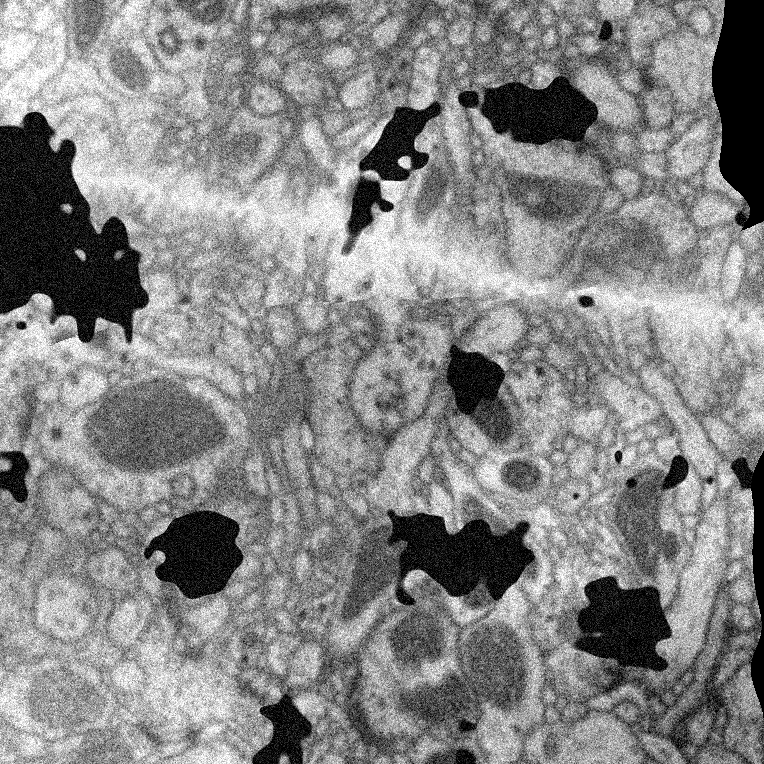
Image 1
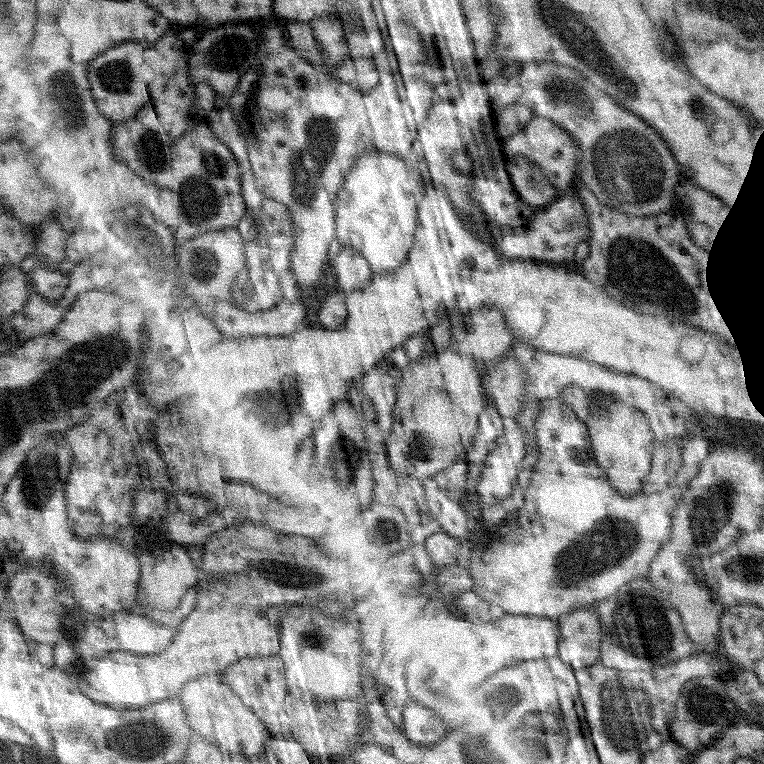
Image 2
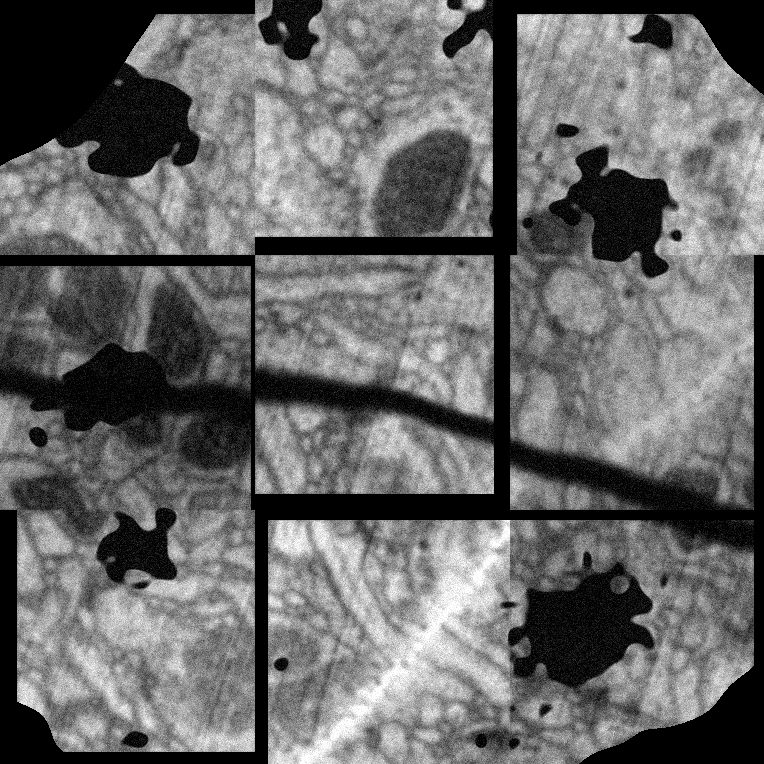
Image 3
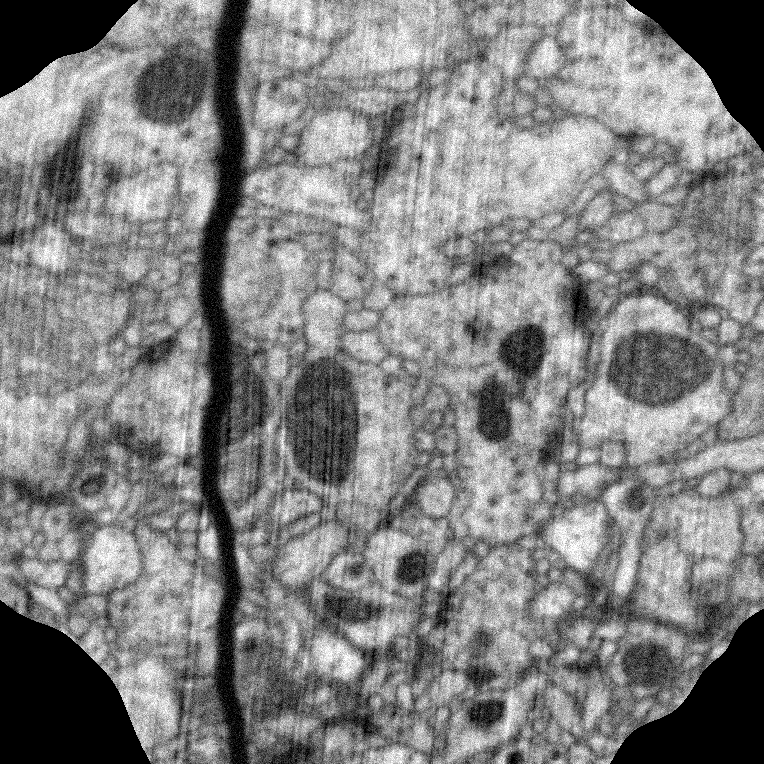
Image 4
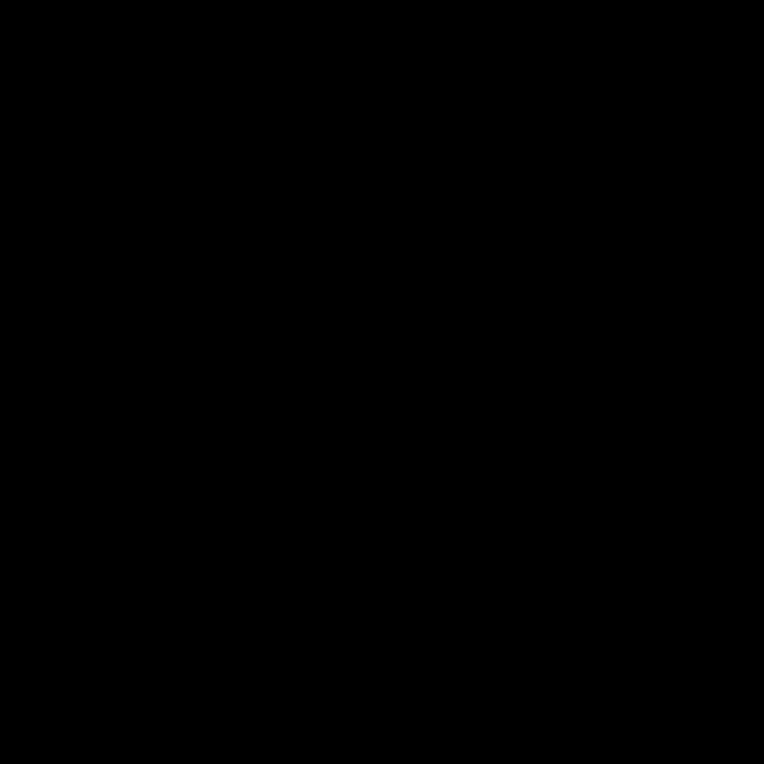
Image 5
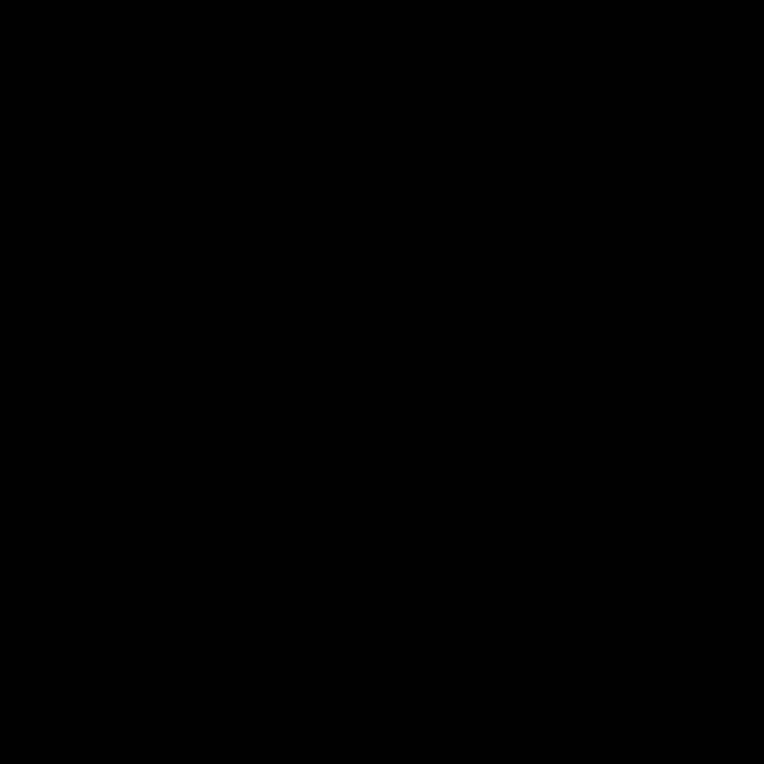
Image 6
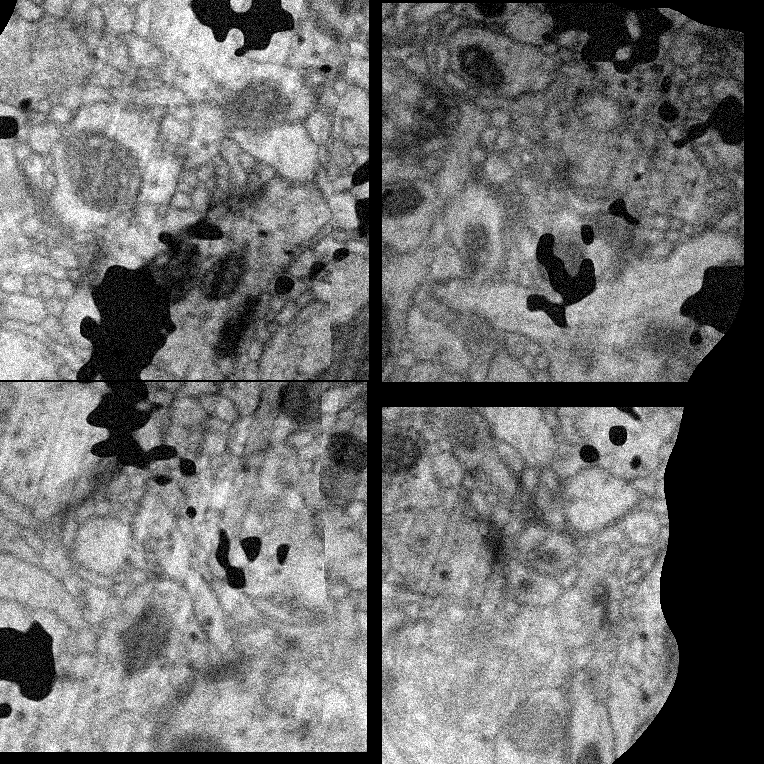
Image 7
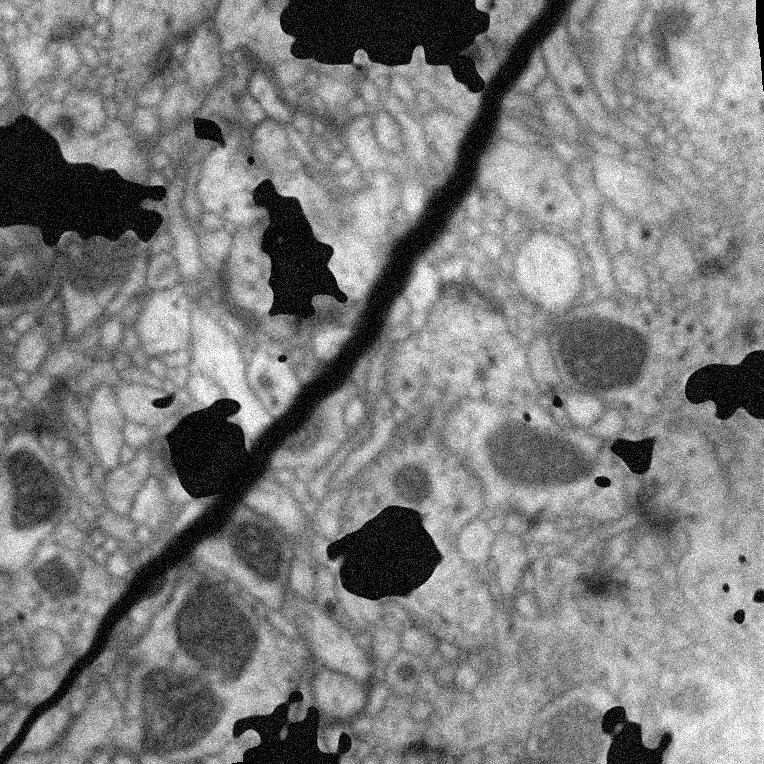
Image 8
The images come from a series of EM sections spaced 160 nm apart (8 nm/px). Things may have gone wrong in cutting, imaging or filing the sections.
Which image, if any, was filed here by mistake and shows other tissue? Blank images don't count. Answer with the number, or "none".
2

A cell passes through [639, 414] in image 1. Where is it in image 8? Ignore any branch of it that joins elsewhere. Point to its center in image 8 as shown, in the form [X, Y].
[145, 405]

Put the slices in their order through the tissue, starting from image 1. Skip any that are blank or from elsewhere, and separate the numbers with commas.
1, 3, 8, 7, 4

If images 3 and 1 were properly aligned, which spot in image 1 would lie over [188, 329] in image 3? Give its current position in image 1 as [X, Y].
[366, 545]

